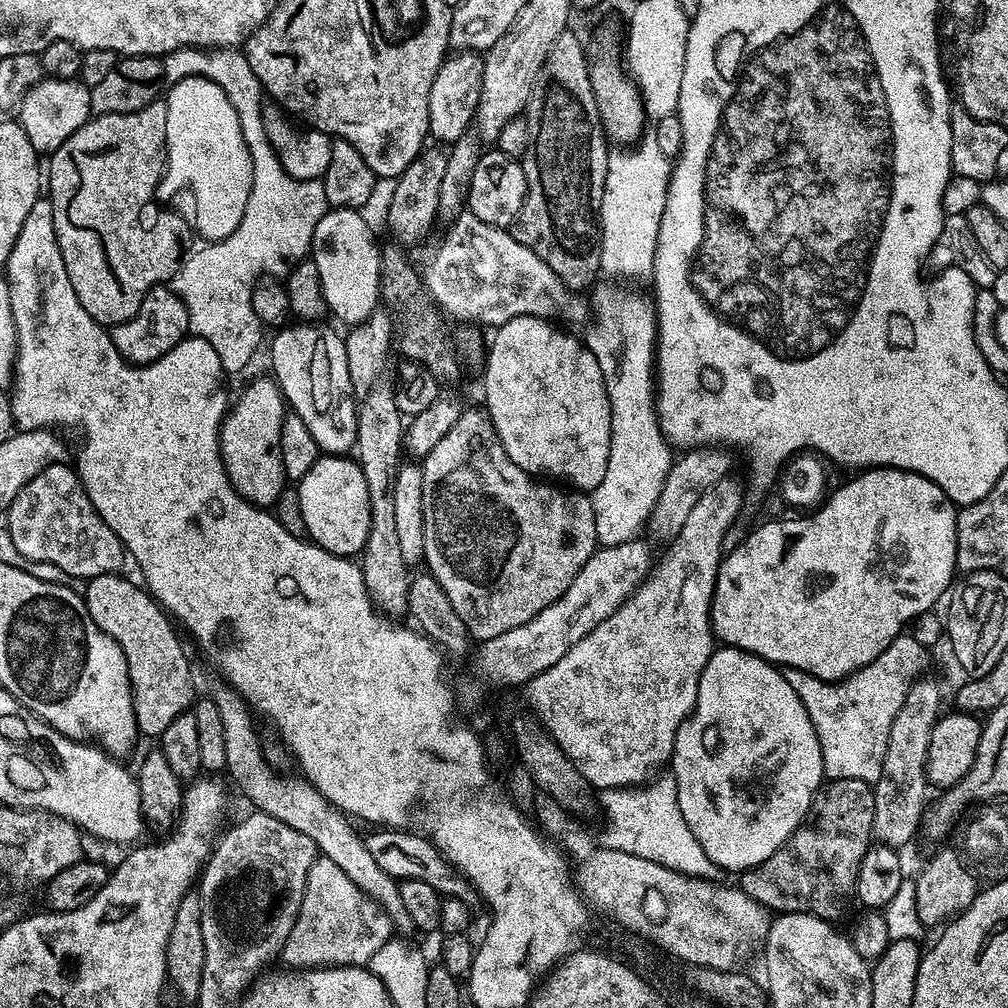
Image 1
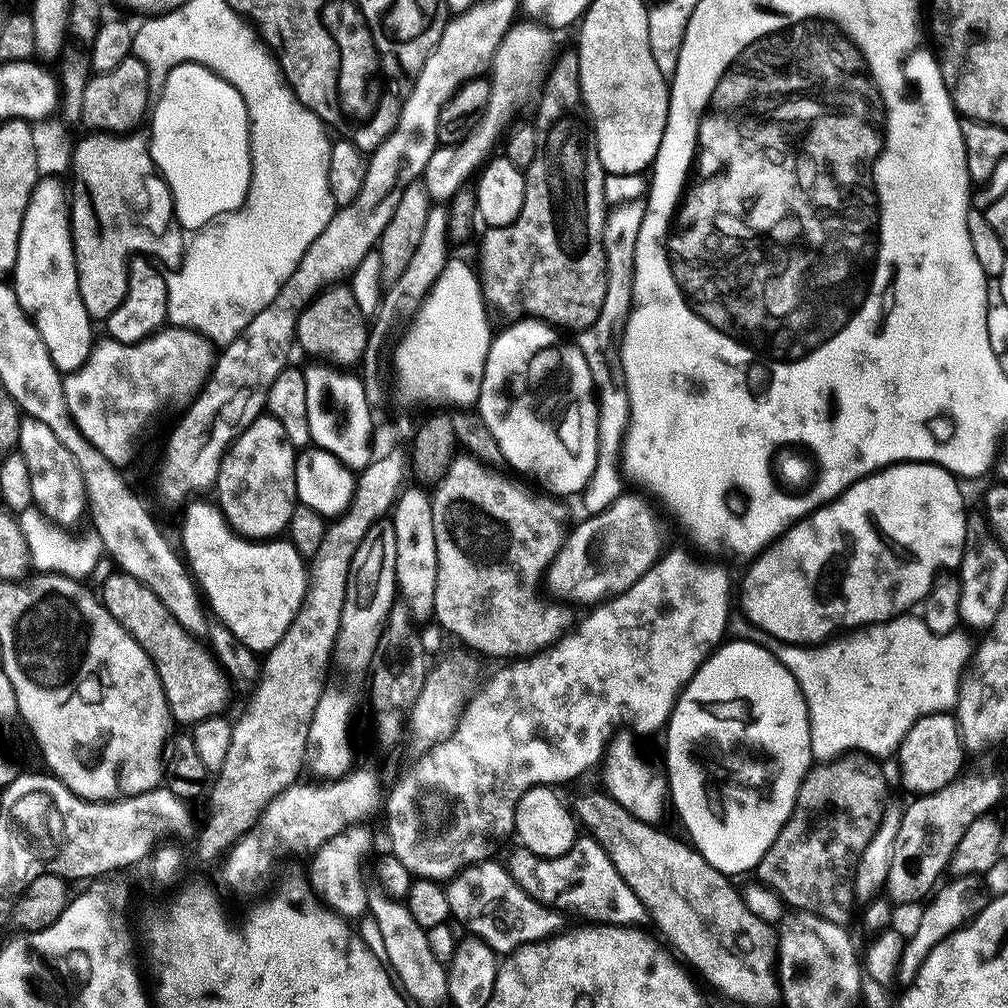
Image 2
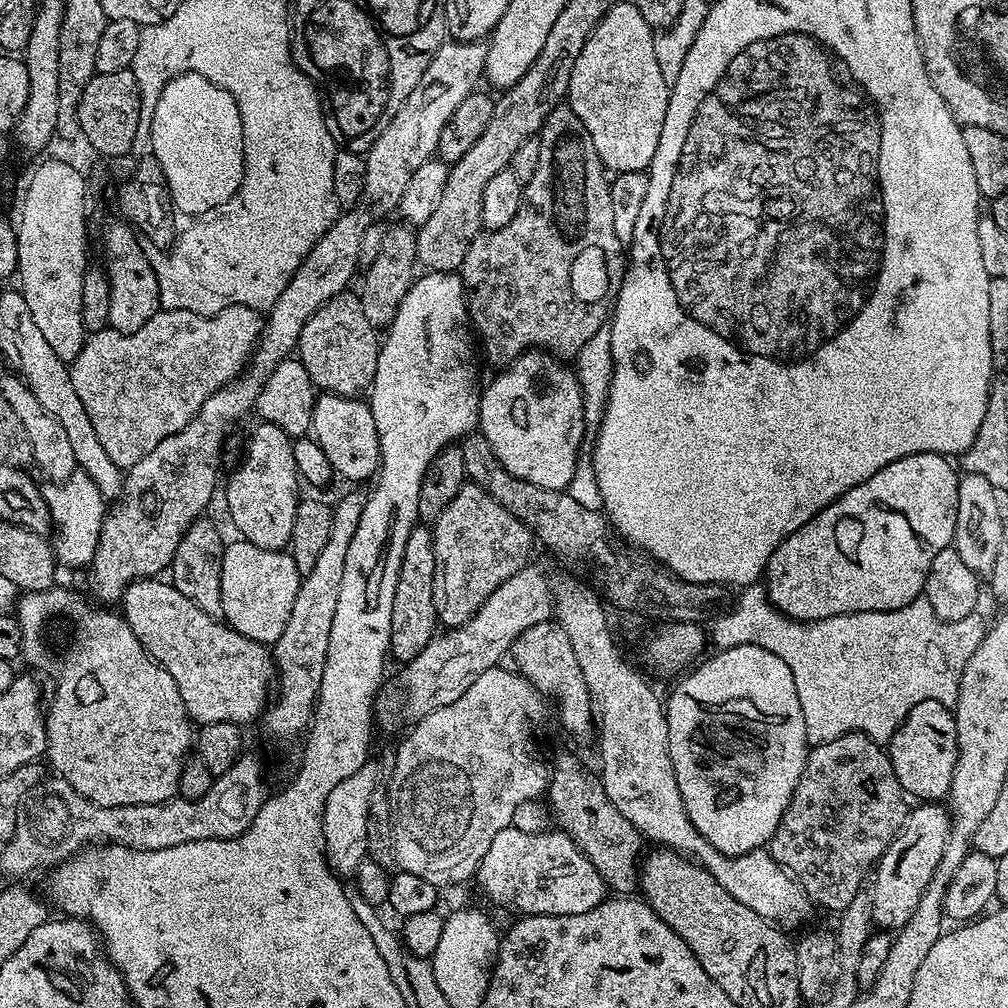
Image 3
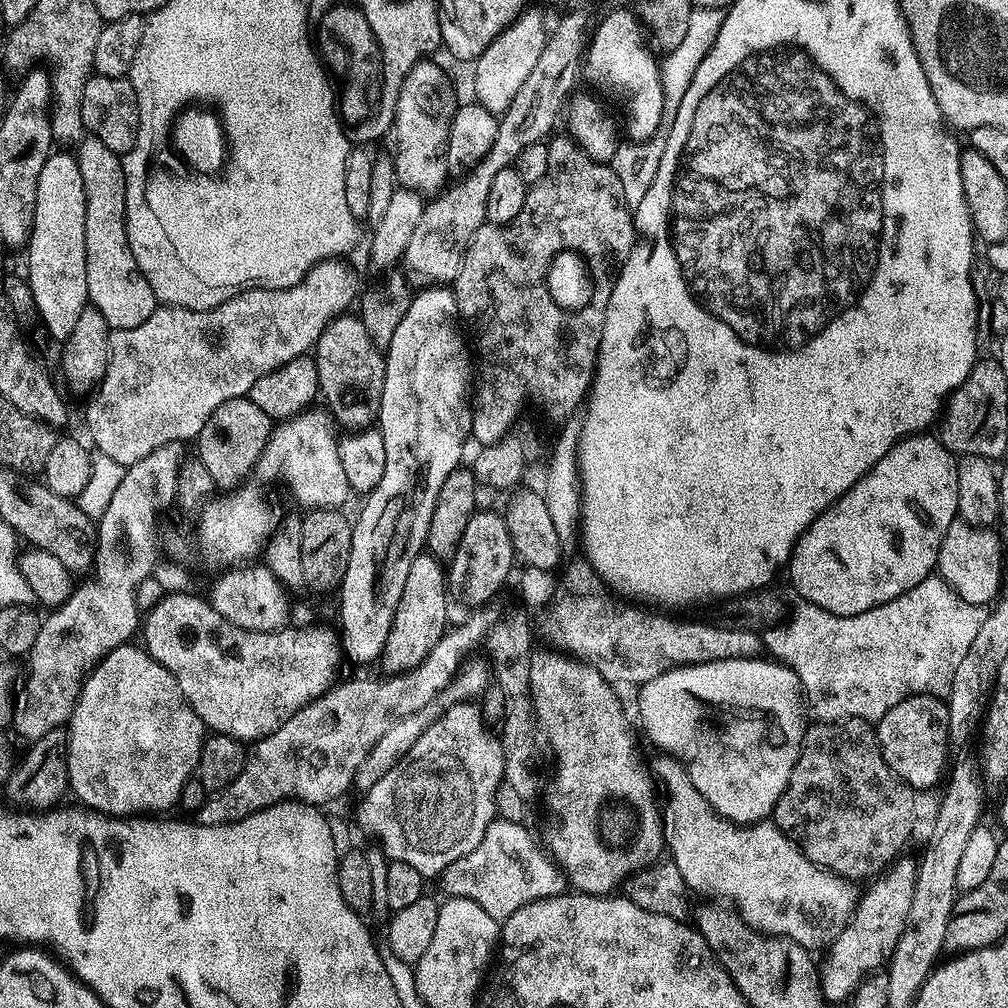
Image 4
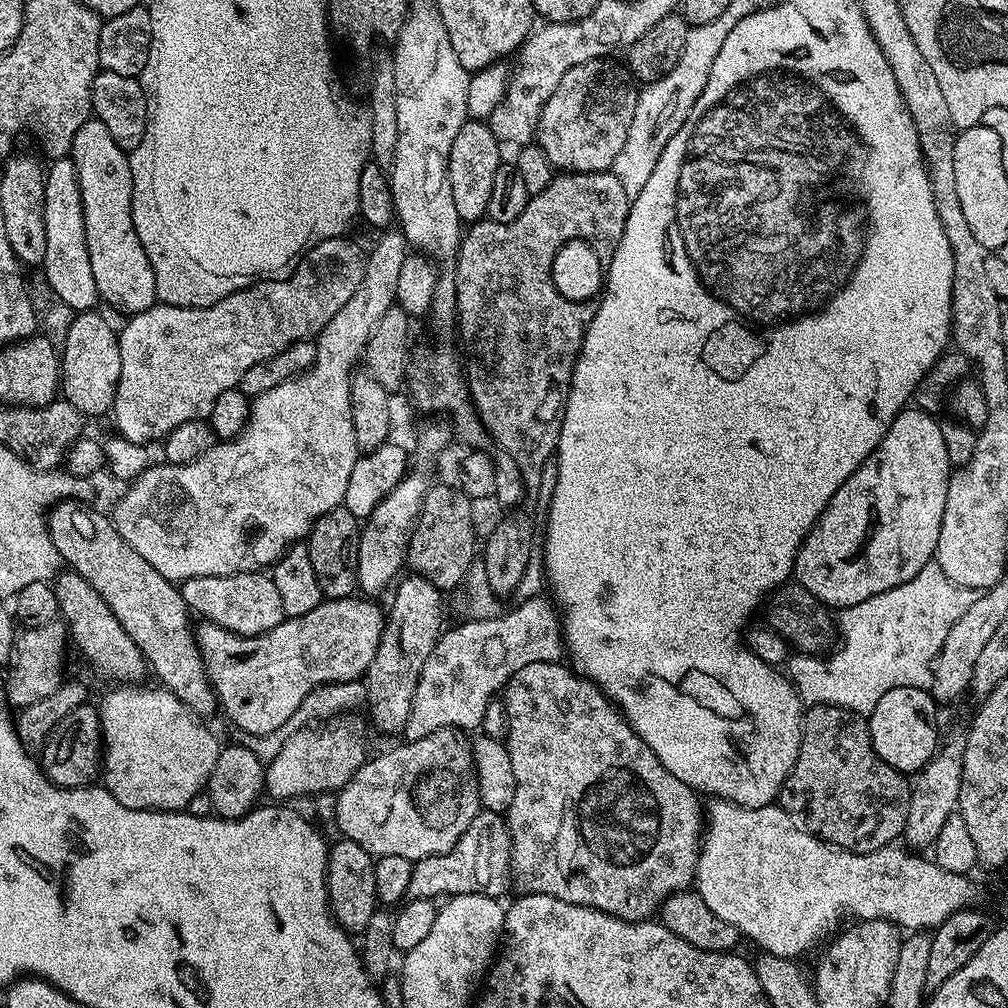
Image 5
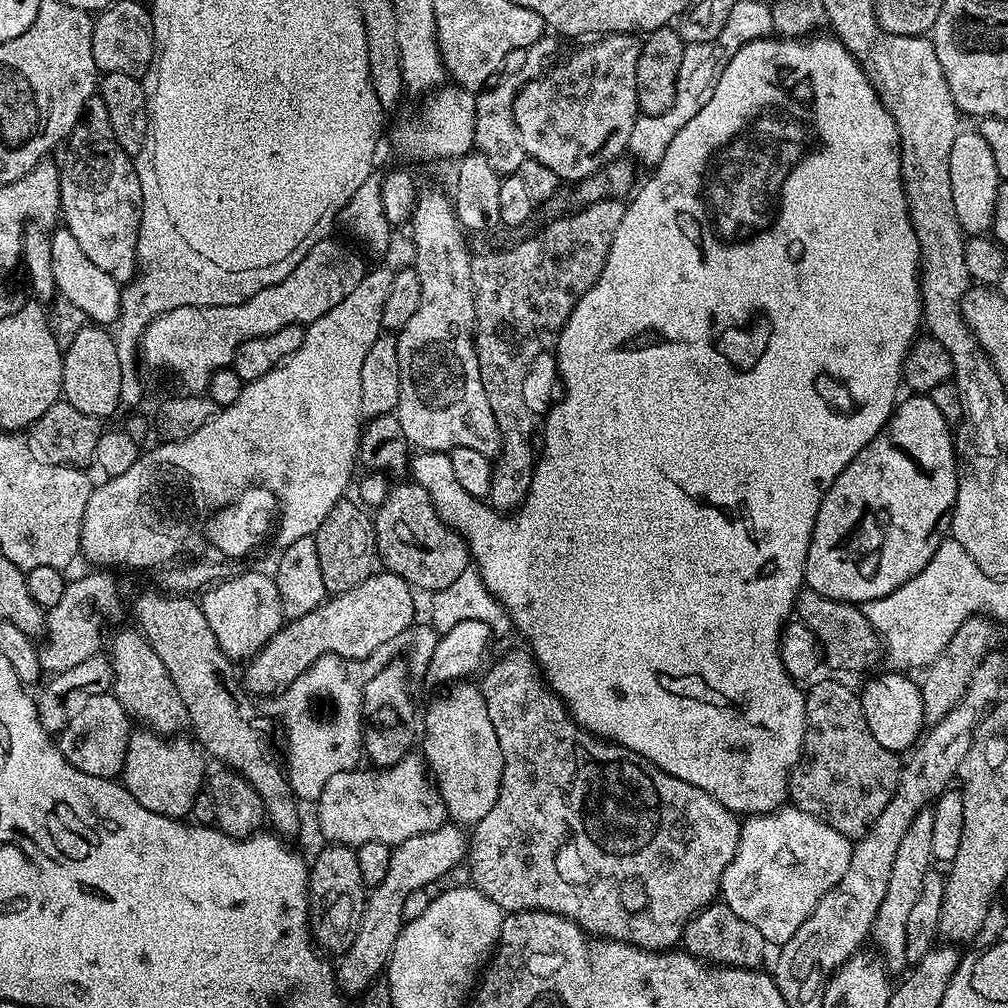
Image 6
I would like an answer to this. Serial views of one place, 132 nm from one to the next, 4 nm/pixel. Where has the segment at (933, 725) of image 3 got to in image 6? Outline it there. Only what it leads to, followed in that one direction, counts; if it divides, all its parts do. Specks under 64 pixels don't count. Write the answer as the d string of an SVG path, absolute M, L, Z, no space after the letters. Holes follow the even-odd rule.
M884 670L859 693L870 734L874 734L874 739L886 746L886 750L897 754L907 753L921 739L926 728L919 683L908 676L911 675L900 670Z

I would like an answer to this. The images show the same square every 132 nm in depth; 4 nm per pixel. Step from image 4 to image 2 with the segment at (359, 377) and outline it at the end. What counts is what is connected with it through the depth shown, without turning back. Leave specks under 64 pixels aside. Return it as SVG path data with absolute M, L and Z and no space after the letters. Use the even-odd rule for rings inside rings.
M347 283L333 284L329 288L317 293L316 297L305 308L300 309L300 317L296 319L295 343L300 344L312 355L324 362L331 362L336 366L359 365L364 358L366 342L368 341L368 328L365 319L360 314L360 307L354 302L354 294Z

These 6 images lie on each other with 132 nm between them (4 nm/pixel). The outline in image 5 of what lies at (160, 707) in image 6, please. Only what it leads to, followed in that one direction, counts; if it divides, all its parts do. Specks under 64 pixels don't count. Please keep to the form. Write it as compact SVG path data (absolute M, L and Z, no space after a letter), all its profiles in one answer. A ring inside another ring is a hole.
M64 570L55 577L54 587L56 590L56 602L60 607L59 615L68 625L68 634L71 643L88 659L88 664L104 680L112 680L117 685L135 684L143 681L146 673L146 661L142 650L122 630L122 622L114 618L114 610L102 602L102 594L86 582L86 578L76 575L71 570Z

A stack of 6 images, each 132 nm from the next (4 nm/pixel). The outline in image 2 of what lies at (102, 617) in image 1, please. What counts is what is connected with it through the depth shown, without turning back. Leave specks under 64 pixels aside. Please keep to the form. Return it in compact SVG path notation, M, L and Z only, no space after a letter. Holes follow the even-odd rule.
M116 570L113 573L98 588L100 603L152 659L166 696L171 719L180 723L177 725L191 726L211 716L221 715L225 711L223 708L228 698L228 688L220 676L222 672L217 663L206 650L205 653L194 644L196 642L192 634L185 631L174 618L174 614L170 614L170 610L162 606L162 602L145 584L125 572Z

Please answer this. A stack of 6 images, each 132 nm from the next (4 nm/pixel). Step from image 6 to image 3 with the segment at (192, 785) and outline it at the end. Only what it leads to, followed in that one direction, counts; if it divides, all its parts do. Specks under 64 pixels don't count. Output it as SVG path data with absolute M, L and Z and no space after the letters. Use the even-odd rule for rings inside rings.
M53 586L41 592L25 592L17 599L14 605L16 625L20 628L20 656L32 668L52 668L56 664L56 656L60 661L56 664L52 676L56 685L52 688L52 701L47 701L44 725L48 735L48 750L46 760L56 767L55 775L65 780L82 798L94 802L103 808L114 806L138 806L139 804L165 804L178 793L178 774L182 774L184 759L190 754L194 744L194 724L188 719L188 711L182 702L182 694L178 694L178 686L174 678L170 678L167 670L148 655L148 651L138 642L134 630L124 621L123 615L107 612L107 607L87 604L76 592L68 588ZM68 624L76 624L72 628L72 641L68 644Z

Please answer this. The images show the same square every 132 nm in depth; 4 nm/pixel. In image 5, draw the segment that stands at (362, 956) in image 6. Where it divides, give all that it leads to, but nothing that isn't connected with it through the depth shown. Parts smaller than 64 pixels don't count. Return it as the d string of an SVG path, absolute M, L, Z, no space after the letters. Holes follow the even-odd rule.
M482 810L449 852L427 856L413 863L407 895L412 898L448 898L482 892L500 898L508 884L510 888L511 870L512 843L505 817L498 812Z

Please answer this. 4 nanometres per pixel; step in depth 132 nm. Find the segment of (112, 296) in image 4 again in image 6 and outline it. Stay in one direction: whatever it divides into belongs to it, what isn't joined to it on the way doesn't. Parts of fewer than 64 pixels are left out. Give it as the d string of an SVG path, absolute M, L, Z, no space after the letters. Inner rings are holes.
M100 95L89 98L80 123L66 141L67 148L68 153L65 154L64 160L62 159L60 169L60 211L63 227L67 228L70 234L74 234L74 238L78 238L78 246L82 246L86 258L90 258L90 262L94 262L98 270L106 270L106 274L110 274L110 278L114 278L116 284L123 286L138 272L136 247L142 206L142 186L138 182L133 157L127 156L122 146L118 146L114 130L110 130L106 102Z

